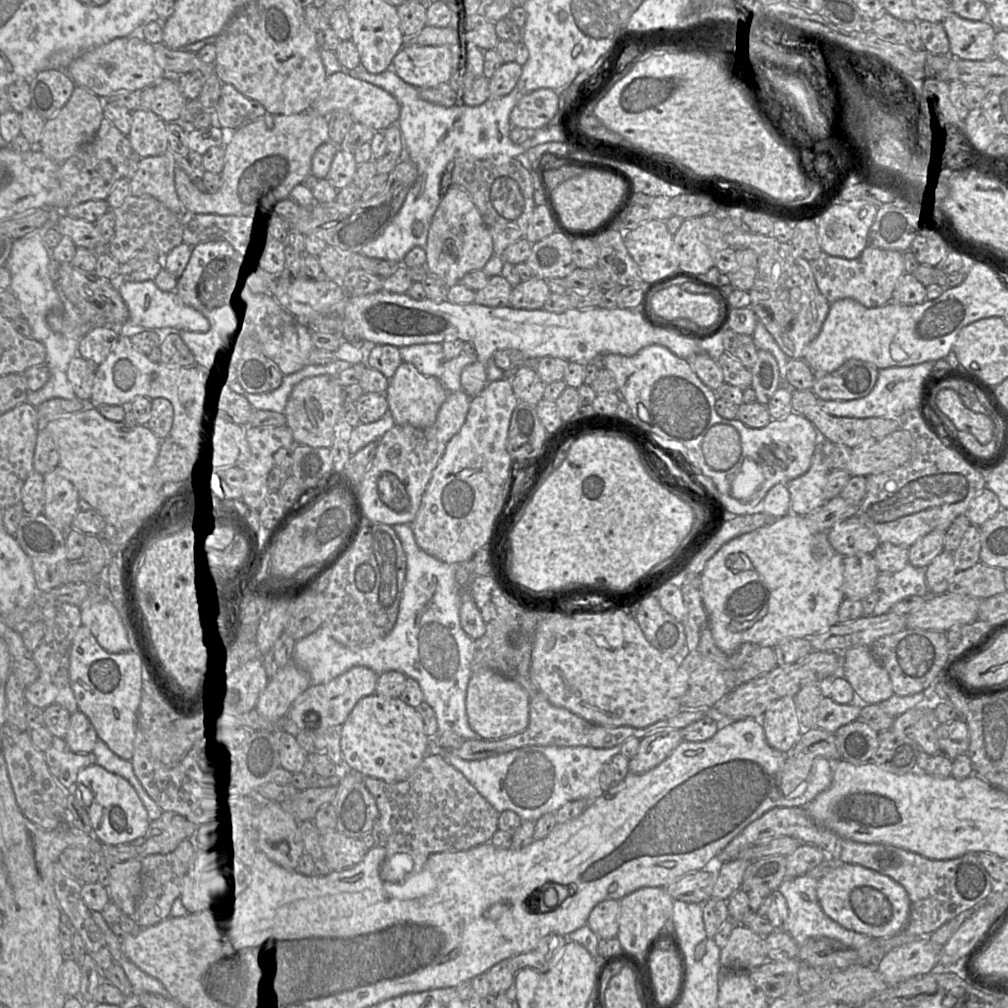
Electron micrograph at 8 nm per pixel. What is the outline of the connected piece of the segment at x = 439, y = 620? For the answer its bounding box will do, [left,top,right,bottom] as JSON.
[293,524,482,739]

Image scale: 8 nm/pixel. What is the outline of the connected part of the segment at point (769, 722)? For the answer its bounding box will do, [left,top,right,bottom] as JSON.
[759,697,802,754]

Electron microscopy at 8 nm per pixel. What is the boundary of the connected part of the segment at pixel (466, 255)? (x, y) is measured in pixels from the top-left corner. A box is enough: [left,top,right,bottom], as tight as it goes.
[424,186,494,288]

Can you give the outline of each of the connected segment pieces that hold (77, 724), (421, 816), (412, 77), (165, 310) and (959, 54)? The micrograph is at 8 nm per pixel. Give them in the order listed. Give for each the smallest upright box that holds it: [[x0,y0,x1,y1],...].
[[63,710,99,753],[365,754,499,877],[391,45,452,88],[117,281,209,333],[942,12,997,61]]

